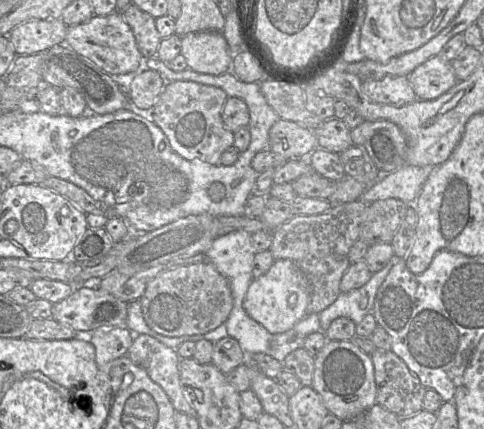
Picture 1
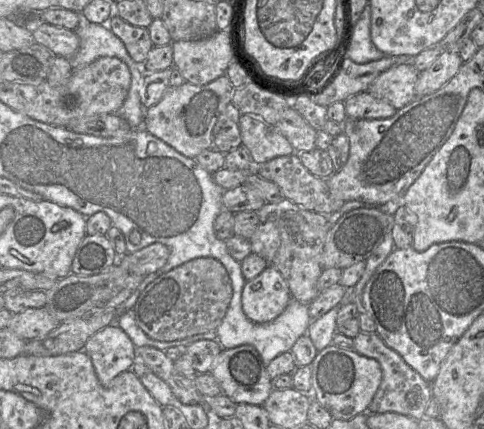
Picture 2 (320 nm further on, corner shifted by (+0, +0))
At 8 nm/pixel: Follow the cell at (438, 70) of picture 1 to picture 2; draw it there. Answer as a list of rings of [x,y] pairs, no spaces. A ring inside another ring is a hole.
[[[411,63],[396,64],[382,72],[372,82],[368,92],[399,110],[416,98],[415,85],[418,76],[419,72]]]

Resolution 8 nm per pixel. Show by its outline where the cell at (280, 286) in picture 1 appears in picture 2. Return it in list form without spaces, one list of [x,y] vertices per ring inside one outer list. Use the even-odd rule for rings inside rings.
[[[268,265],[258,276],[247,280],[242,291],[242,308],[246,317],[254,323],[267,323],[278,317],[291,300],[286,280],[272,265]]]

